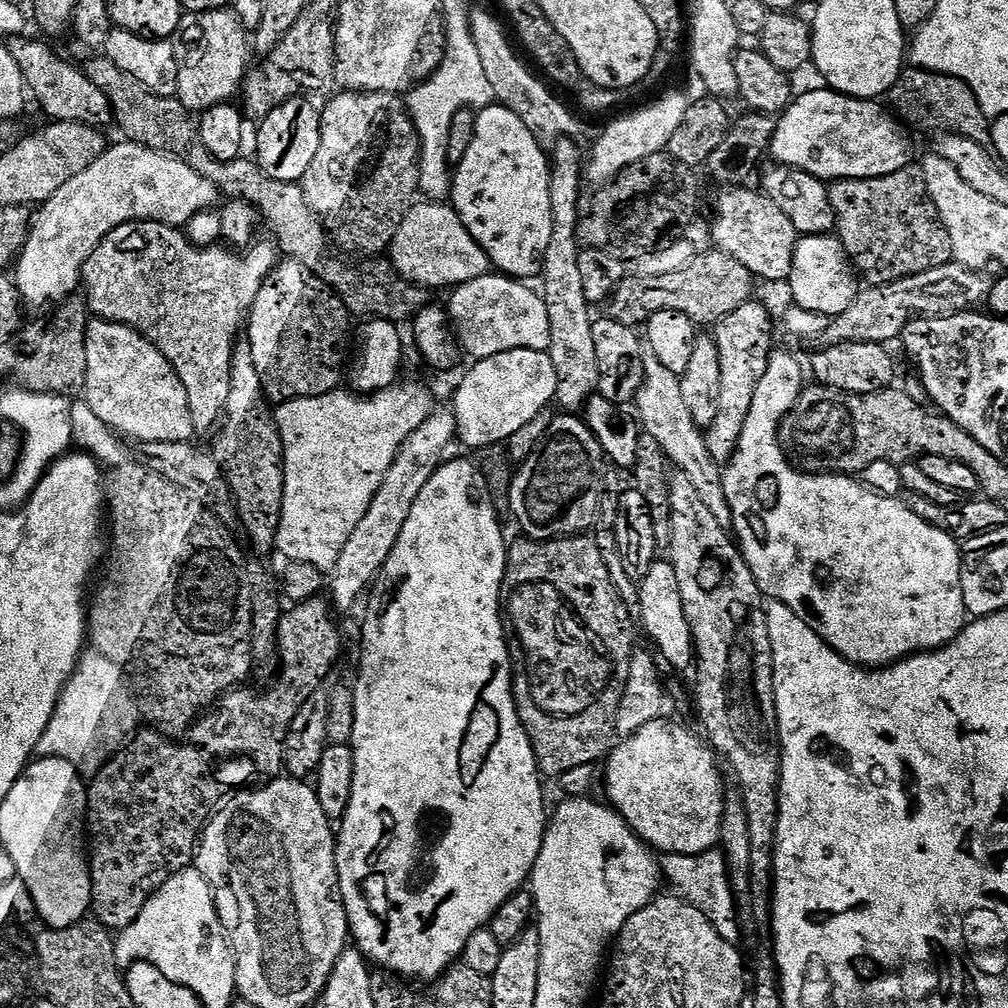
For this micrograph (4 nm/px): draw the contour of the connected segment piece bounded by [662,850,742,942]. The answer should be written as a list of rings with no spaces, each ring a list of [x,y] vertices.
[[[713,850],[697,856],[674,852],[663,857],[662,868],[666,873],[667,883],[669,880],[681,897],[686,898],[688,903],[693,904],[698,910],[702,910],[702,914],[706,914],[706,918],[716,927],[718,934],[722,934],[722,938],[733,942],[739,941],[739,936],[742,936],[742,925],[736,893],[732,887],[728,857],[723,851]]]

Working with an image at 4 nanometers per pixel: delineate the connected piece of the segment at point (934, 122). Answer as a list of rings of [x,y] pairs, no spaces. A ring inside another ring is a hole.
[[[908,66],[901,72],[898,82],[892,88],[890,99],[895,115],[909,129],[921,128],[924,132],[932,132],[931,134],[953,132],[985,146],[992,144],[990,118],[978,102],[976,91],[966,82],[962,82],[962,78]]]

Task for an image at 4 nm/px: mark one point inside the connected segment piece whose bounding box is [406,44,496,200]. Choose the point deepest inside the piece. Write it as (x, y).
(461, 81)

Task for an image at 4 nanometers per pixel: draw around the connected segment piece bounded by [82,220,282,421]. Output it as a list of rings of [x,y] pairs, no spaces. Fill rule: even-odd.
[[[133,220],[131,224],[118,226],[90,254],[82,288],[93,317],[134,328],[159,348],[186,386],[192,415],[201,421],[212,420],[227,409],[232,390],[232,356],[258,292],[281,259],[282,253],[272,238],[255,241],[241,254],[228,246],[200,248],[179,227],[160,220]]]

